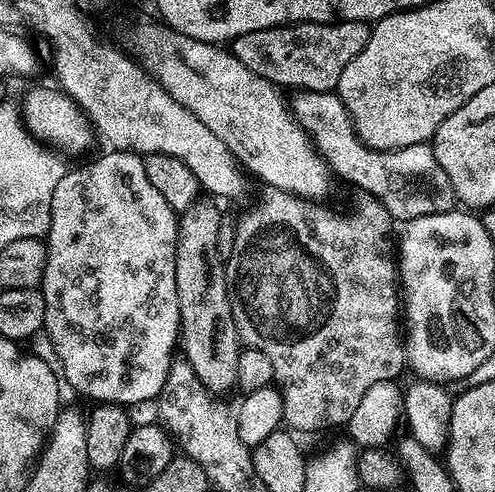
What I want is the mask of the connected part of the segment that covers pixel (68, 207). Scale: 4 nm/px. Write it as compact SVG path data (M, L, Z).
M111 150L103 153L105 156L97 158L93 164L84 164L81 168L65 171L62 182L54 186L54 198L50 198L50 226L46 243L48 253L46 254L46 268L44 276L40 279L40 293L46 298L46 318L44 319L44 331L48 333L50 342L54 346L56 364L62 373L62 380L76 392L89 396L92 402L103 402L106 404L140 404L143 400L152 400L161 395L164 382L168 377L169 366L174 359L172 350L177 347L180 339L180 311L178 310L178 286L174 282L174 258L176 257L176 225L178 223L177 213L154 190L150 178L146 178L146 166L144 156L135 152L113 152Z

